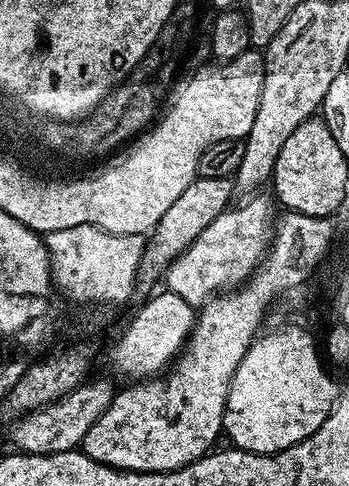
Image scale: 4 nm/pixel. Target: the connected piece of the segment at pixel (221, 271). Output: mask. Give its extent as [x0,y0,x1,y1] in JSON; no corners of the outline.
[167,193,274,309]

